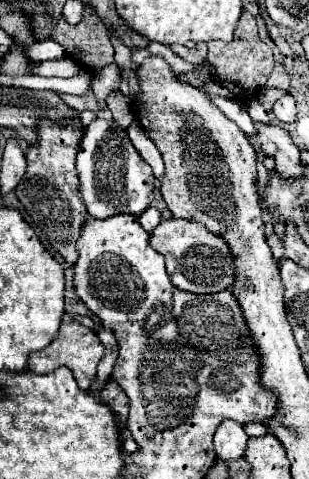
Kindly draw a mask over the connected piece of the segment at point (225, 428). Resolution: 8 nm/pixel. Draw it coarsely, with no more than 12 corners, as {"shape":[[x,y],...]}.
{"shape":[[221,421],[215,453],[221,461],[243,457],[247,433],[237,421]]}

